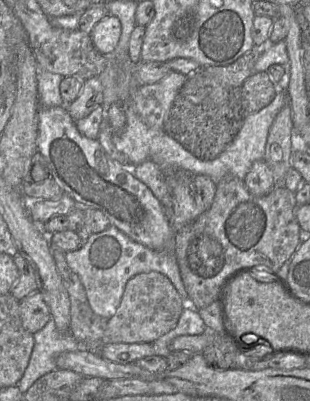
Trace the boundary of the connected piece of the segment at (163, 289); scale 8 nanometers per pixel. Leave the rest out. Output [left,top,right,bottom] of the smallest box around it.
[102,271,184,344]

